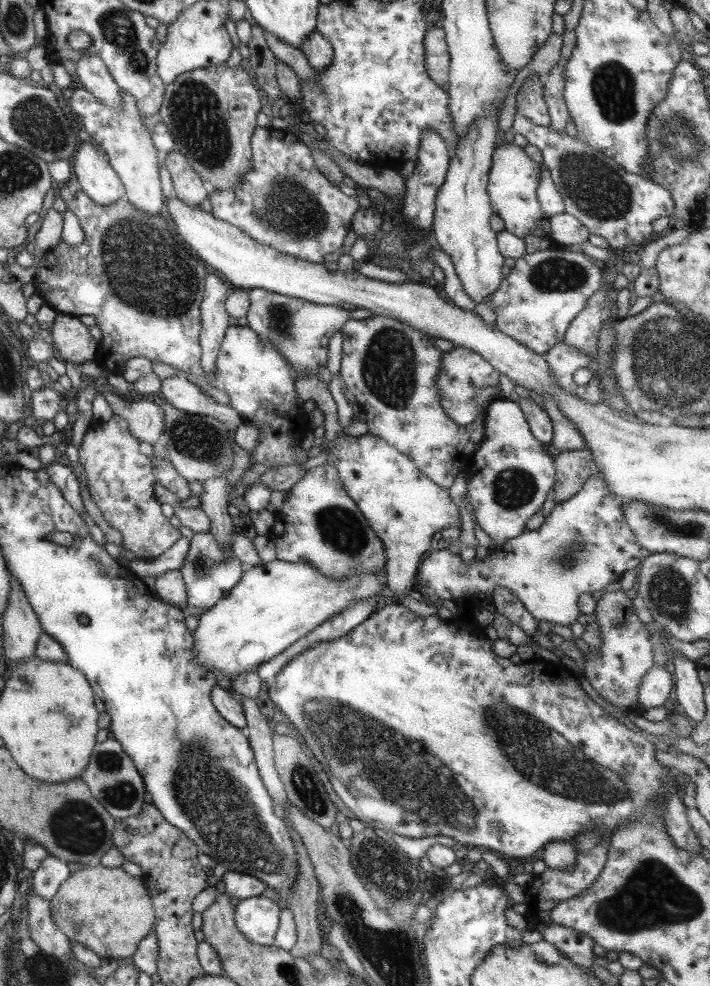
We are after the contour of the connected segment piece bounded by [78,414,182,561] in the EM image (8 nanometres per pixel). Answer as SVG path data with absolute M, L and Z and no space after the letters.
M113 414L108 422L94 420L86 430L78 453L79 462L87 474L87 486L91 499L102 511L106 522L122 534L122 548L133 552L136 559L148 561L164 554L164 551L182 537L180 530L164 516L161 504L156 500L154 488L157 480L151 458L140 452L139 440L130 434L128 422L124 421L121 416Z

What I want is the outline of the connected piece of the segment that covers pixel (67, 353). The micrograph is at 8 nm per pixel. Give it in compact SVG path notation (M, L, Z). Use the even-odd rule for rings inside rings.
M58 313L50 329L50 341L60 359L73 363L96 360L99 341L90 335L79 317Z

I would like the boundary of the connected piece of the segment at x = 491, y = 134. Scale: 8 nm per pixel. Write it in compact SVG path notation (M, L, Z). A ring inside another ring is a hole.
M480 116L469 126L459 144L451 148L445 184L437 194L433 218L436 242L451 259L464 291L472 297L476 306L488 301L504 278L504 256L497 248L497 232L490 226L494 212L487 192L492 158L496 150L498 123L497 118Z

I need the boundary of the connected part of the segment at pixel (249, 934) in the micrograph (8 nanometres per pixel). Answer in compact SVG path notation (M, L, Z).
M263 895L241 899L235 906L236 926L250 940L271 947L280 926L281 902Z

